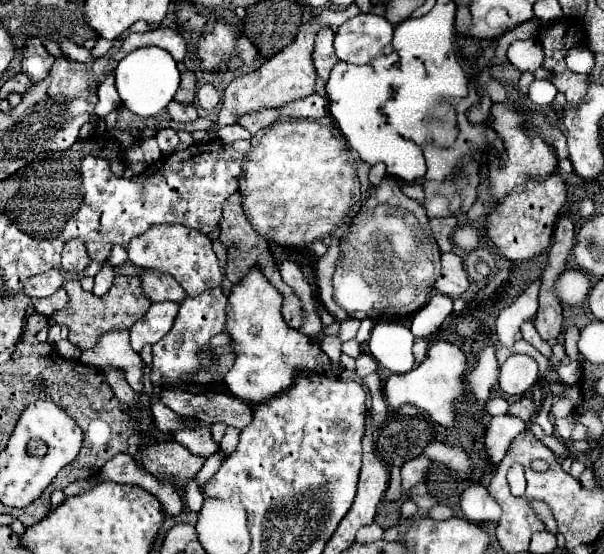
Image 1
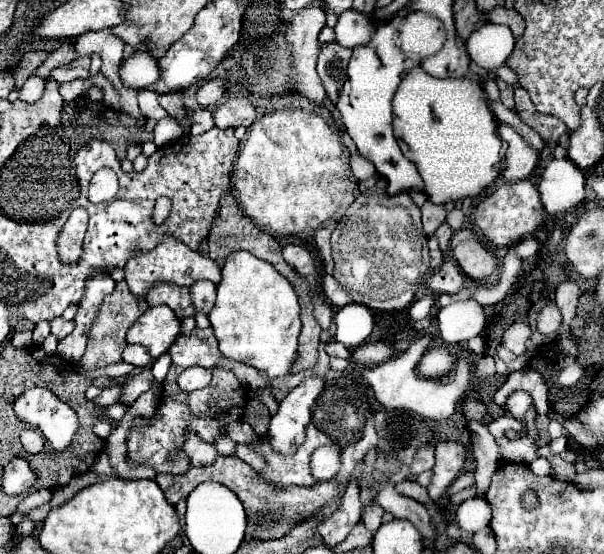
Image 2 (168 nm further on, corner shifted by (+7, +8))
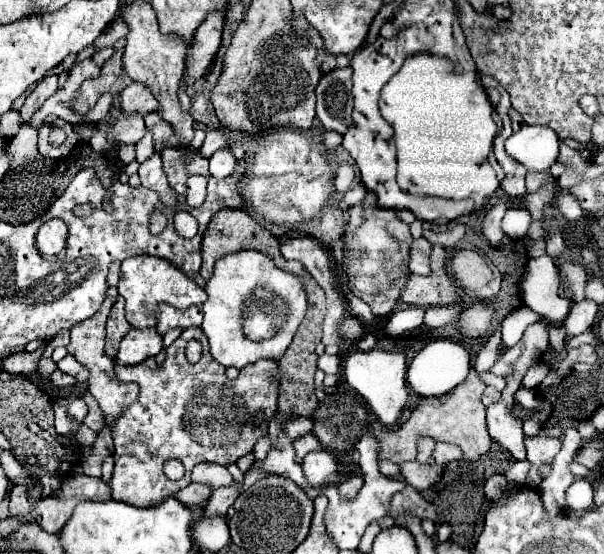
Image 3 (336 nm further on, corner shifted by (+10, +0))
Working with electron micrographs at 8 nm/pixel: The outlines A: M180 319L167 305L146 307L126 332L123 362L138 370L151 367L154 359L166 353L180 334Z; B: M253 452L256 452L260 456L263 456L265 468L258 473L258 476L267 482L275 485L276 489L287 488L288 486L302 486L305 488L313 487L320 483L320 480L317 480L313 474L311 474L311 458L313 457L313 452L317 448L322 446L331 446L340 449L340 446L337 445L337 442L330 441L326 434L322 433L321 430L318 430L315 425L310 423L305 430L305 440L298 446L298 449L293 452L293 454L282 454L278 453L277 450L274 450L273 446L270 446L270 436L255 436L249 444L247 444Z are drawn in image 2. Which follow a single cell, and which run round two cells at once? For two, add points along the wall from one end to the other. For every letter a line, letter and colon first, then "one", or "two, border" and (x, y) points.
A: two, border (126, 345), (141, 345), (153, 359)
B: one

